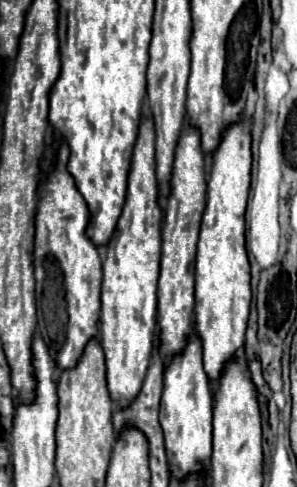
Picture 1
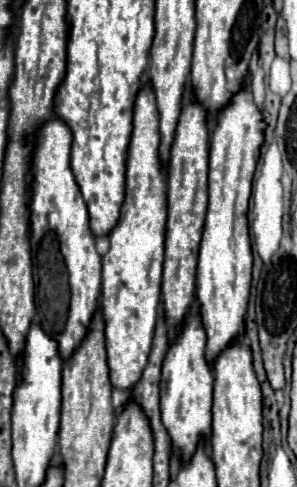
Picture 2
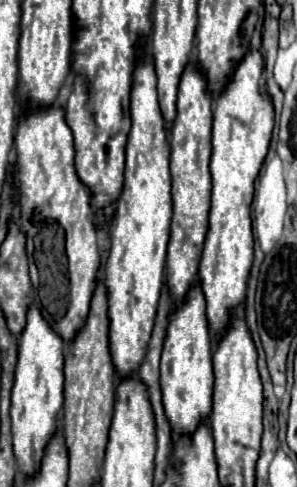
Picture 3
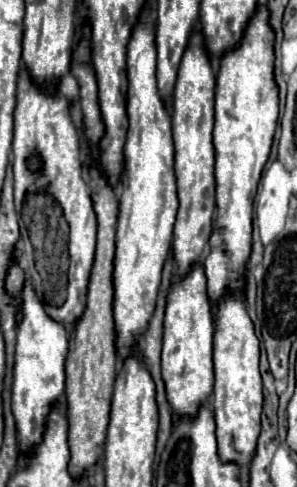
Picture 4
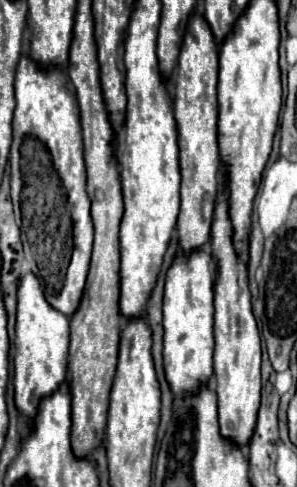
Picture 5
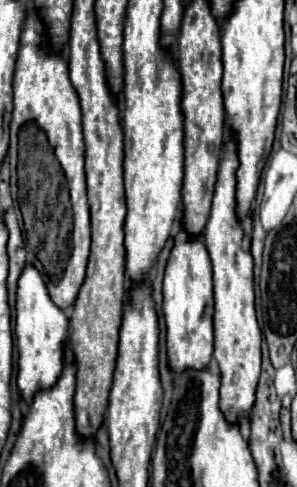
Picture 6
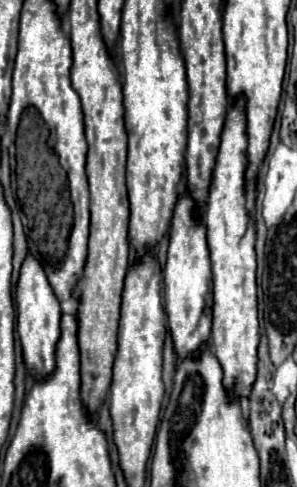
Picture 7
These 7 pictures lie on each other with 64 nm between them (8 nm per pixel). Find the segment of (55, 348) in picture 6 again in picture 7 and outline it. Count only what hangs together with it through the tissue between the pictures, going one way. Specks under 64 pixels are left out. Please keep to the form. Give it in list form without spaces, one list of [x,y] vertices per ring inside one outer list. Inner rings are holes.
[[[28,256],[20,268],[20,278],[16,284],[16,306],[18,306],[18,334],[22,342],[24,362],[28,368],[28,376],[34,380],[44,380],[54,370],[54,352],[56,342],[60,338],[60,304],[56,300],[56,294],[52,292],[52,286],[48,284],[48,278],[44,276],[44,266],[36,256]]]

